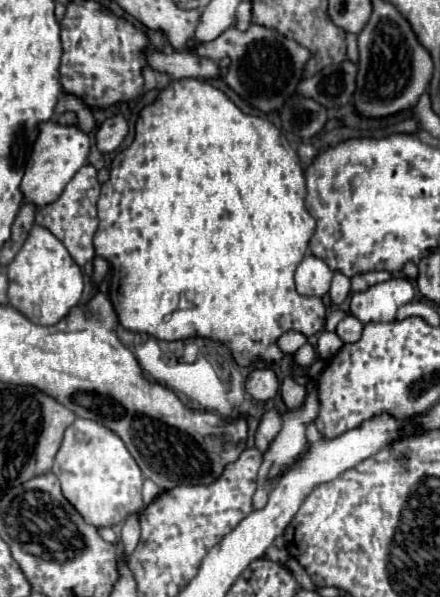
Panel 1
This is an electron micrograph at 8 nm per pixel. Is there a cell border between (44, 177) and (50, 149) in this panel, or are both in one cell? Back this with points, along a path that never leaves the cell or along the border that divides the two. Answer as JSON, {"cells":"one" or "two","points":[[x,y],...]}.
{"cells":"one","points":[[38,167]]}

